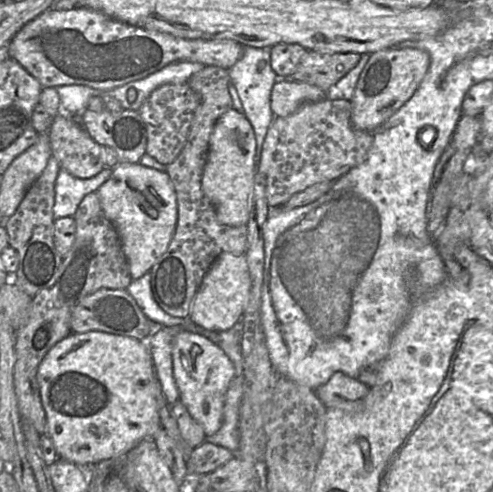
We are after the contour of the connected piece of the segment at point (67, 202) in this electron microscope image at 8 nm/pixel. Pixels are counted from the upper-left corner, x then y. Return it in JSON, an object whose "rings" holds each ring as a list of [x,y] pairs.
{"rings":[[[104,167],[92,178],[82,179],[60,168],[55,182],[54,218],[73,217],[84,196],[96,192],[111,176],[112,170],[113,168]]]}

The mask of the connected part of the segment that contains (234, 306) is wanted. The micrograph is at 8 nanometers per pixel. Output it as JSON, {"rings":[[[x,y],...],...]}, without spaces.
{"rings":[[[222,253],[207,270],[192,301],[189,318],[198,326],[215,332],[239,327],[247,306],[251,277],[245,255]]]}

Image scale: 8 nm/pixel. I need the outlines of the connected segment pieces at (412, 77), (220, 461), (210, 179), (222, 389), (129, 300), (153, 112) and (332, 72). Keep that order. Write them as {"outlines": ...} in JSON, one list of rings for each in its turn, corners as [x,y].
{"outlines":[[[[387,48],[372,53],[351,100],[353,126],[373,132],[386,123],[414,95],[429,70],[430,62],[429,53],[416,48]]],[[[204,441],[194,448],[186,460],[188,475],[204,475],[213,472],[235,457],[231,450]]],[[[231,108],[214,126],[201,181],[202,190],[214,205],[222,225],[239,227],[248,222],[257,169],[255,155],[256,138],[250,121],[244,113]]],[[[181,330],[174,337],[172,359],[179,401],[201,424],[206,437],[213,435],[223,423],[225,397],[235,375],[232,361],[217,344],[203,335],[188,330]]],[[[103,288],[79,301],[71,314],[70,329],[72,333],[83,333],[92,330],[102,331],[144,340],[147,343],[151,321],[145,316],[126,289]]],[[[188,83],[164,84],[155,89],[137,110],[146,128],[145,153],[161,164],[171,164],[186,143],[198,104],[198,95]]],[[[308,50],[292,78],[327,91],[359,62],[361,54]]]]}

